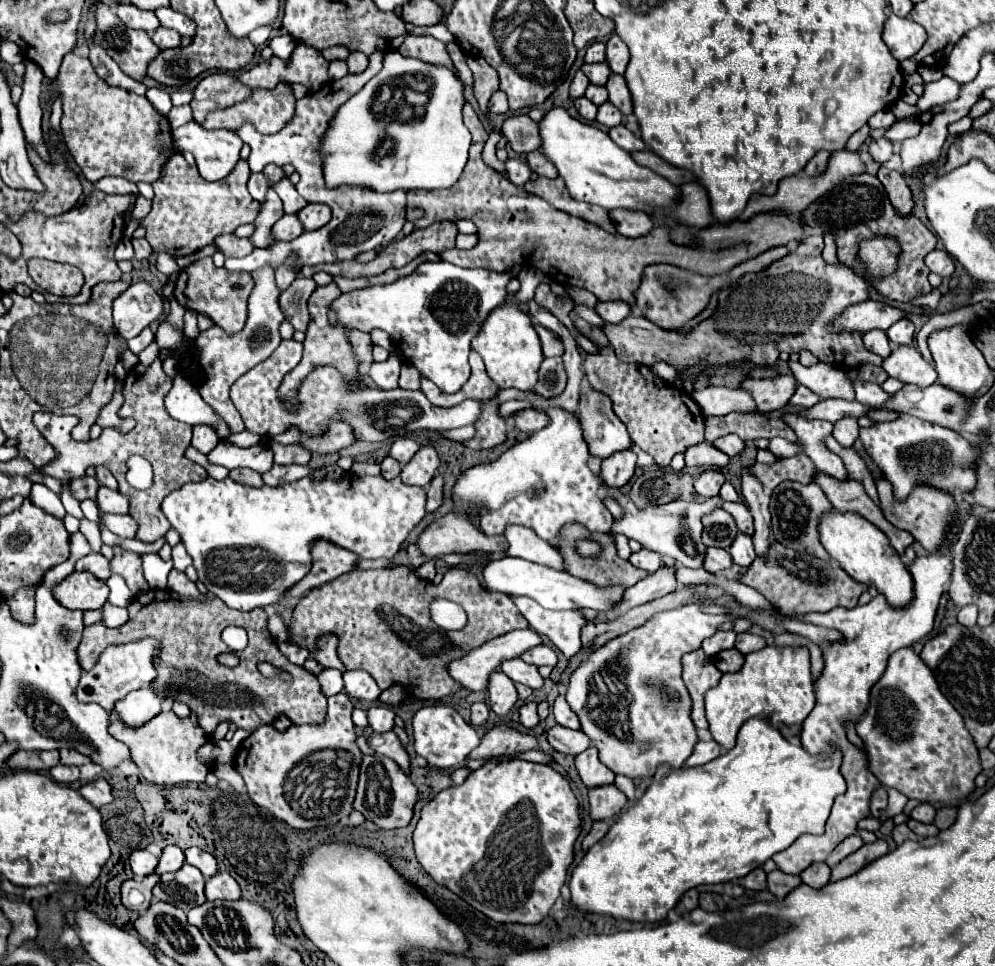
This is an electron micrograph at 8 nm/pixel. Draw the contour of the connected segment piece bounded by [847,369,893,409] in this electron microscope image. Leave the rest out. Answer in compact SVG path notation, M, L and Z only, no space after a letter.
M849 369L849 371L847 371L847 377L849 377L851 383L853 383L855 399L857 399L859 403L865 403L865 405L871 405L871 407L883 409L883 405L885 405L887 401L891 401L891 397L893 397L893 395L889 395L887 391L883 391L881 385L859 381L855 369Z

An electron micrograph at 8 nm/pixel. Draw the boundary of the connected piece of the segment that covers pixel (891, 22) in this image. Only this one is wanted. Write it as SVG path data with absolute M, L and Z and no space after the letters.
M891 15L883 29L883 41L893 57L901 61L913 57L921 49L925 41L925 29L909 17Z

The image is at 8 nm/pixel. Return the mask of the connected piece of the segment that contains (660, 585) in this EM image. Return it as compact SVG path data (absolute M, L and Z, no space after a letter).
M661 567L659 571L651 573L649 577L641 579L633 587L629 587L623 593L623 599L619 601L619 605L613 609L613 615L621 617L621 613L627 613L629 609L643 605L647 601L659 599L675 589L677 589L677 583L675 583L675 575L673 575L673 567Z

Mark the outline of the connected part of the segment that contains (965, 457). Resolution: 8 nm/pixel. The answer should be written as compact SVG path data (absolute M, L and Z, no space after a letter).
M907 413L897 415L895 421L877 423L859 431L859 441L867 455L877 463L883 479L893 485L895 501L905 501L905 497L919 485L931 485L933 489L943 489L951 495L955 495L955 491L961 491L963 495L971 493L971 489L975 489L975 461L979 461L977 445L945 427Z

